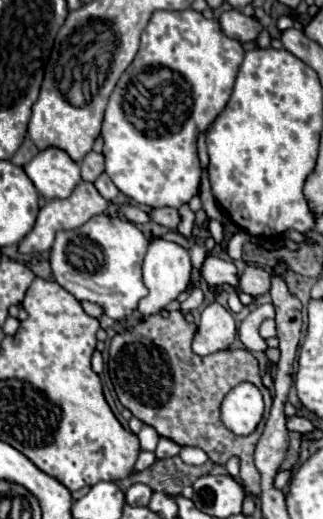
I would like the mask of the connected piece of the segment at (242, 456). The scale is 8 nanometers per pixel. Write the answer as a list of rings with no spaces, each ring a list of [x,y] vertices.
[[[170,311],[168,317],[152,315],[140,321],[136,327],[118,333],[110,343],[110,377],[120,403],[132,411],[142,423],[154,427],[160,437],[172,439],[178,445],[194,445],[208,453],[216,465],[226,465],[230,457],[240,459],[240,481],[246,495],[256,497],[260,493],[258,471],[254,467],[254,449],[264,429],[264,423],[248,435],[238,437],[228,431],[220,421],[220,403],[224,395],[236,387],[236,383],[250,381],[260,387],[266,409],[272,407],[270,389],[264,387],[258,361],[248,349],[224,349],[208,357],[194,355],[190,349],[196,333],[194,323],[186,323],[180,311]]]

